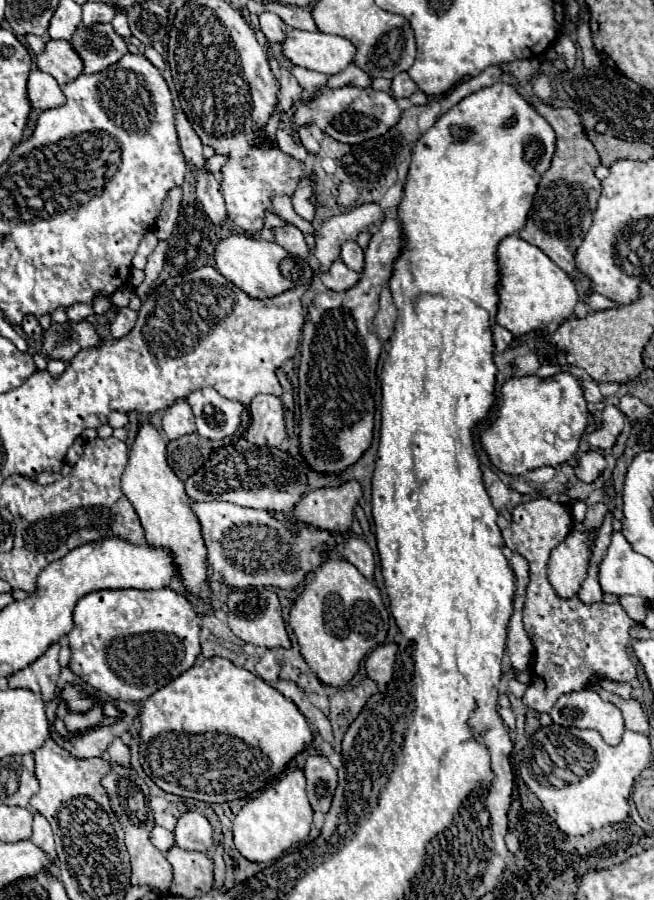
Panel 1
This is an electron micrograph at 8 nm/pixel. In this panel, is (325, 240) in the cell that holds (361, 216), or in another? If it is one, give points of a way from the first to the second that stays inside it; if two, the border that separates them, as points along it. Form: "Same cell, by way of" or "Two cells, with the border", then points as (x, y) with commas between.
Same cell, by way of (342, 236)

